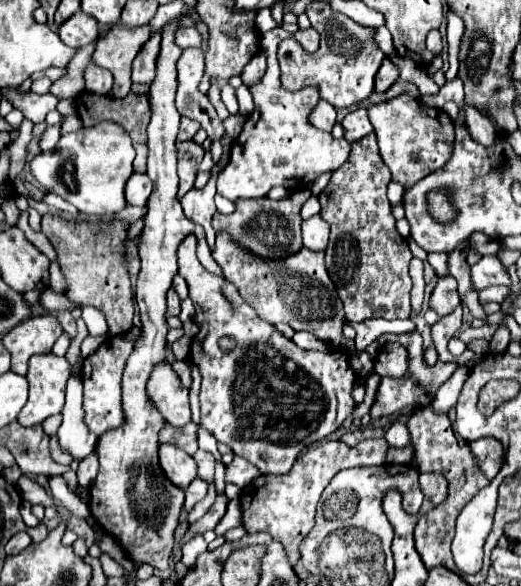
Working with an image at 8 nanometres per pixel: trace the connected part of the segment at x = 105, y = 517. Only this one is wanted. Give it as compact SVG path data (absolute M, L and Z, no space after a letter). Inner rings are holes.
M176 20L168 22L162 30L162 50L158 56L158 74L150 84L150 106L152 120L148 124L148 176L154 182L154 190L148 198L148 212L144 216L144 228L140 232L140 260L142 268L136 284L136 302L142 318L142 336L134 348L134 354L128 358L122 378L122 406L126 412L126 424L108 430L98 438L98 460L100 470L96 480L90 486L92 502L88 502L94 520L114 536L120 546L126 550L128 558L134 564L150 564L152 568L166 570L172 544L174 530L178 526L180 508L184 504L184 490L170 484L162 468L158 466L158 432L164 426L164 418L150 404L146 396L146 382L156 362L166 360L164 344L166 344L166 292L172 286L172 280L178 272L176 266L176 248L184 240L186 234L198 236L197 256L201 264L209 272L222 276L221 268L215 262L209 250L202 226L188 220L178 202L178 174L176 174L176 134L180 126L180 114L174 106L174 90L176 90L176 62L180 58L180 48L174 44L174 32L178 24Z

